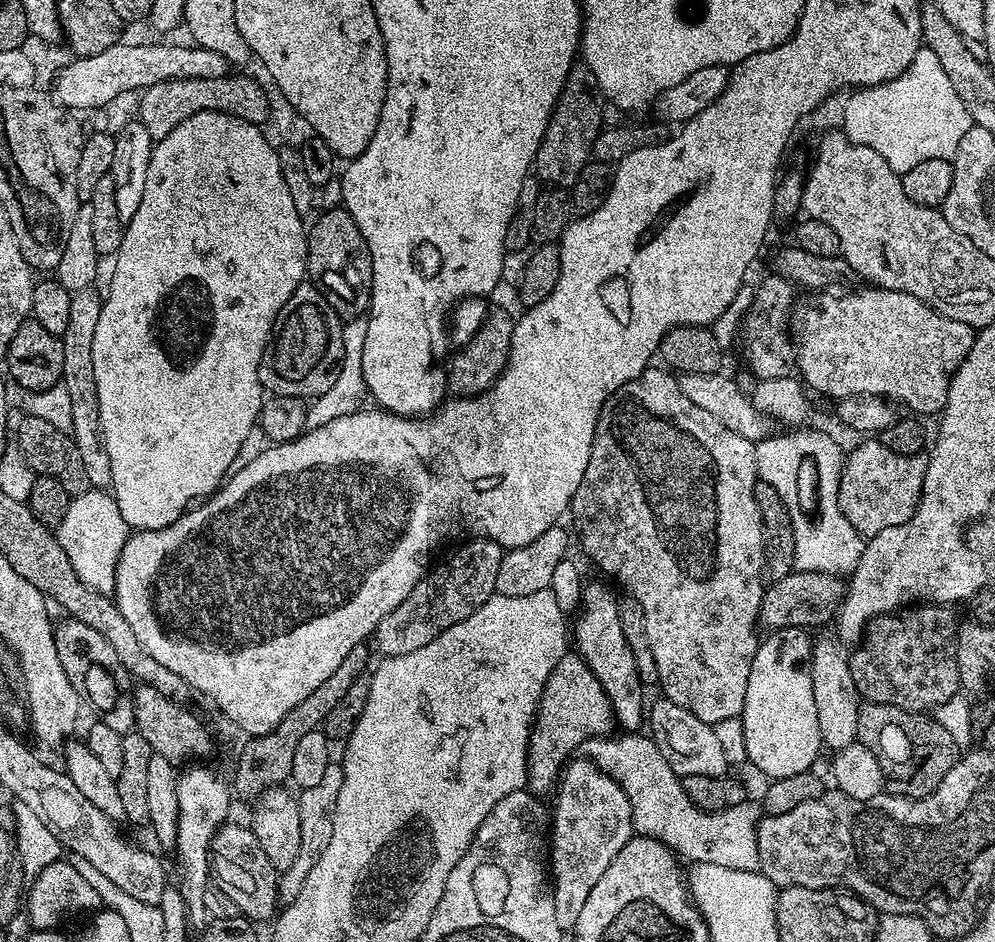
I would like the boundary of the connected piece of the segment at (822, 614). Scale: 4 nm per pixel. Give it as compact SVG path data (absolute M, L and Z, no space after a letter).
M794 570L786 578L772 580L765 587L759 623L763 627L765 624L765 629L768 630L778 628L813 630L812 628L818 627L819 624L831 625L840 610L845 591L845 581L839 576Z

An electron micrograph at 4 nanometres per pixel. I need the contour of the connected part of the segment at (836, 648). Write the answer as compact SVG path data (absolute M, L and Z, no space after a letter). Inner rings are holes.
M817 639L812 645L810 686L814 690L814 710L818 714L820 743L825 749L839 750L857 743L858 710L862 697L854 686L854 674L850 674L848 657L845 645L839 639Z

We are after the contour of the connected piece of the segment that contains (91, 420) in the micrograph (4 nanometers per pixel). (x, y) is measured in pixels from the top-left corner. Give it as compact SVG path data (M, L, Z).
M95 287L72 293L70 302L70 322L66 325L62 383L70 394L73 428L70 433L82 454L82 466L86 466L86 478L96 490L104 490L112 483L110 474L110 454L106 454L104 435L100 429L100 411L98 410L98 386L94 382L94 329L98 327L98 314L102 314L104 301Z

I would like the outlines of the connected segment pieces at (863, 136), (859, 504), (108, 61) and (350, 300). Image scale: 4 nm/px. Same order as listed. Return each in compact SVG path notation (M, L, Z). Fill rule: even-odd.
M920 47L914 54L914 62L910 62L910 66L902 74L898 74L898 78L894 78L890 82L882 82L881 84L875 84L869 88L858 88L851 93L852 96L844 104L844 125L842 125L842 131L844 135L849 136L852 139L853 144L861 144L862 146L870 146L876 148L878 154L882 154L886 158L886 162L894 171L903 174L906 170L911 170L913 166L918 166L918 162L926 162L926 158L942 158L947 160L956 155L958 150L958 142L962 142L962 134L966 130L972 128L972 115L969 112L964 111L964 104L962 98L956 97L954 94L954 86L948 84L946 78L946 70L942 70L942 62L938 62L938 58L934 54L934 50L929 48Z
M864 438L853 452L847 453L838 486L838 506L853 532L871 538L890 526L902 526L920 501L928 469L927 455L899 456L878 438Z
M119 42L102 54L75 57L55 76L52 90L55 99L65 108L79 112L93 112L105 108L118 94L138 92L156 85L160 81L181 80L182 78L216 78L229 73L228 60L212 50L196 45L155 44L128 46Z
M337 206L321 213L313 224L311 221L307 229L307 275L315 281L337 314L345 321L363 317L372 303L372 259L366 246L366 238L362 238L358 222L350 218L344 207Z

